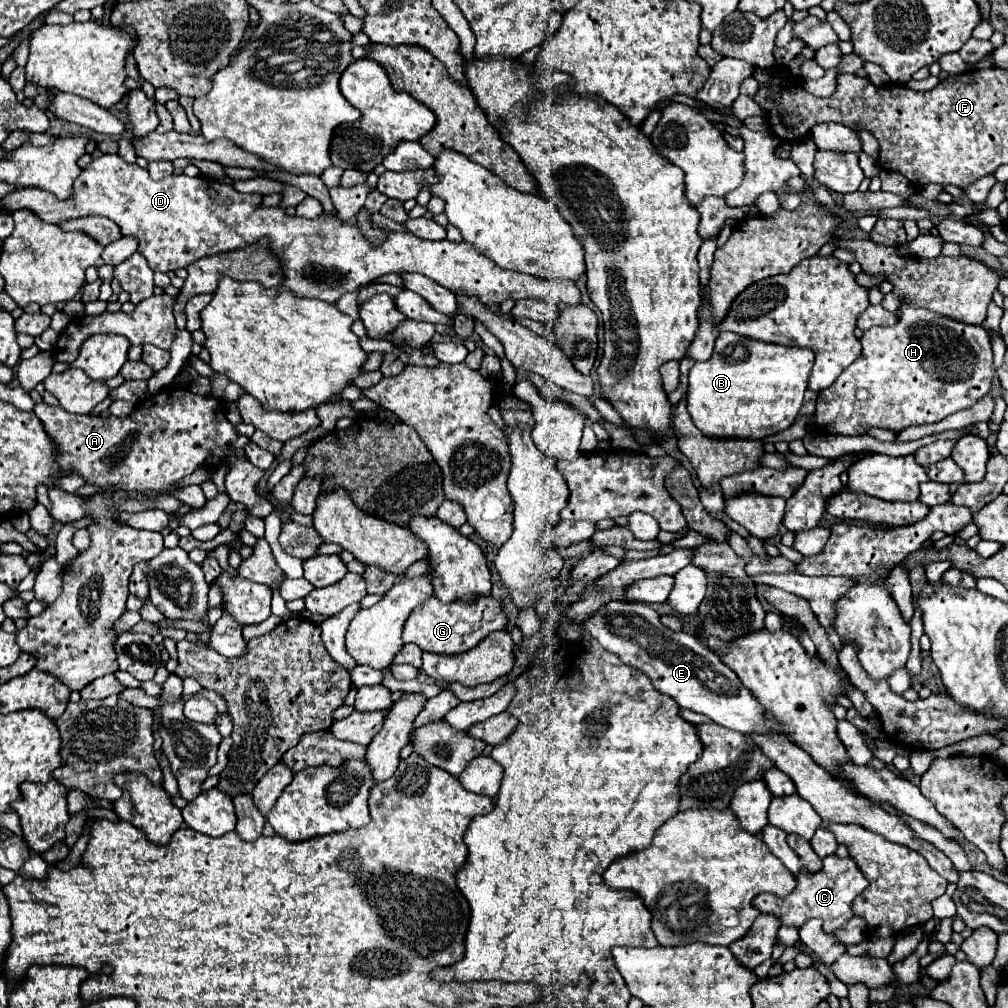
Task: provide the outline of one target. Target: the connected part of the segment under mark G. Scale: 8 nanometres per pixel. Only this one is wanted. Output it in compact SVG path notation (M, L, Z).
M432 597L432 601L426 601L422 609L416 609L408 617L402 637L404 643L416 643L422 651L456 655L476 647L488 633L504 627L506 627L506 615L500 603L494 601L492 597L482 597L482 601L474 605L474 609L470 609L470 605L446 605L436 597Z

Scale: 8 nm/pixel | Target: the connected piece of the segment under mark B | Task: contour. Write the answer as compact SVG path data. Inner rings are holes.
M720 333L712 357L696 363L688 373L688 413L694 425L710 439L762 441L794 423L802 407L812 365L814 353L810 349L758 343L736 333Z

